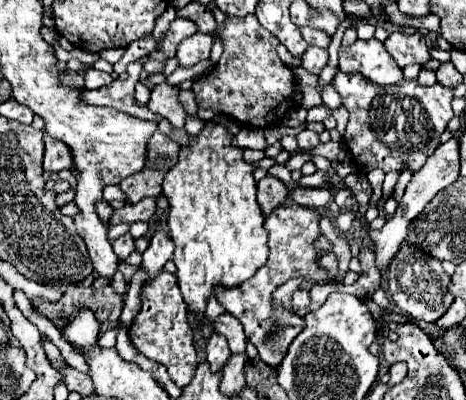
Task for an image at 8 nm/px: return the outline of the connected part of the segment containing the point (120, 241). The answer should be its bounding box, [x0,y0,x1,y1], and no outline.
[112,233,136,261]

